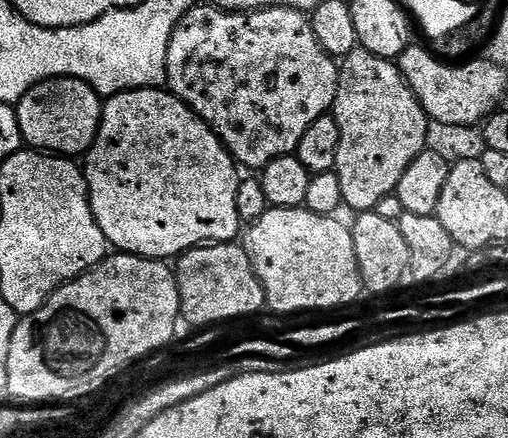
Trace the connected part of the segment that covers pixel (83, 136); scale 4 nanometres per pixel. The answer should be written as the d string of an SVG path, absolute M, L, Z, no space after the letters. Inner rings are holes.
M54 77L40 83L16 102L22 140L31 150L51 155L85 154L98 134L103 104L103 98L89 83L75 77Z

